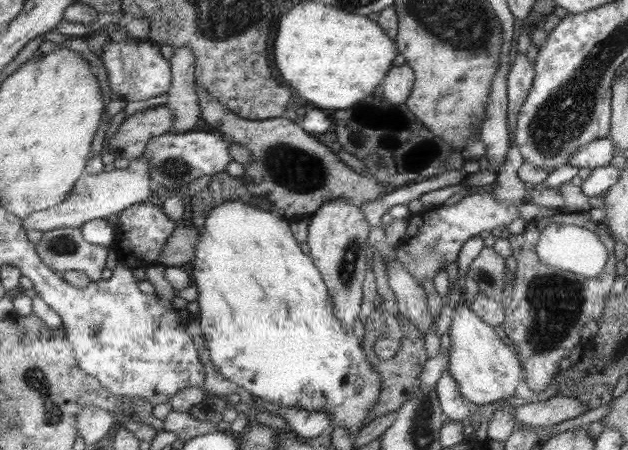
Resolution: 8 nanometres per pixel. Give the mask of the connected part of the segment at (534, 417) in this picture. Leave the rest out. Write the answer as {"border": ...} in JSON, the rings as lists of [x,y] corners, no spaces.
{"border":[[[557,395],[544,401],[529,398],[524,404],[515,407],[512,414],[519,424],[547,429],[566,420],[573,420],[587,411],[583,401]]]}

